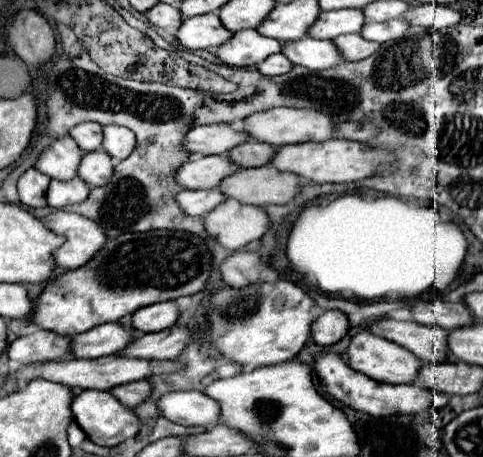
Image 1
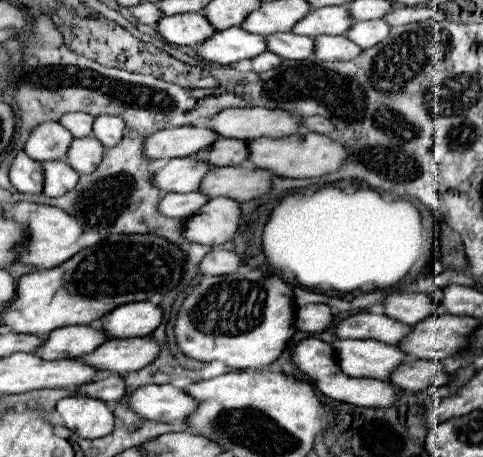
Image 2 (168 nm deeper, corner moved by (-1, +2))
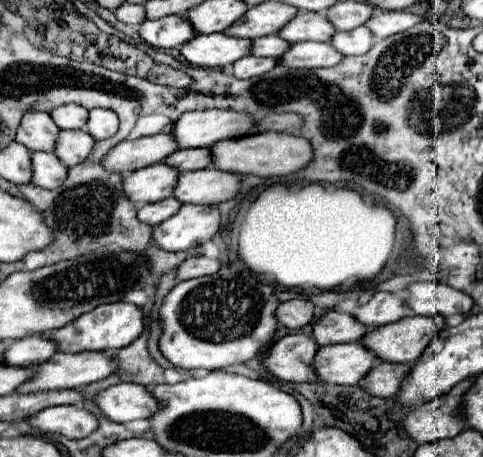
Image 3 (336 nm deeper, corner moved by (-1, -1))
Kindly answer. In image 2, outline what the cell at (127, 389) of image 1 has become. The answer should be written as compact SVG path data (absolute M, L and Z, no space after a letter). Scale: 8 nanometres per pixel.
M111 374L111 376L97 378L89 384L81 384L81 388L75 388L75 392L81 396L103 400L109 404L109 402L119 402L125 396L125 384L123 384L121 376Z

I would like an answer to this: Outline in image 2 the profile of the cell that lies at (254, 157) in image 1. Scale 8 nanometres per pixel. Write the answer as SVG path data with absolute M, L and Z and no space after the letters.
M217 138L209 148L195 152L193 156L211 166L237 166L247 162L247 154L247 142Z

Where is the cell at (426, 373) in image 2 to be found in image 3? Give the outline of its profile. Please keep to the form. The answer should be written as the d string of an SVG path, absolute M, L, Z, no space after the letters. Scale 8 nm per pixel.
M377 363L373 371L369 371L367 379L367 391L377 397L393 397L401 391L405 375L411 373L411 365L403 363Z

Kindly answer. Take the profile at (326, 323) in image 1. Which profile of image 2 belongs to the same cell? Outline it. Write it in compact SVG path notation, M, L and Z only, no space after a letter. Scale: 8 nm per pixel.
M307 304L299 306L295 312L295 326L303 332L321 332L331 324L331 310L327 304Z

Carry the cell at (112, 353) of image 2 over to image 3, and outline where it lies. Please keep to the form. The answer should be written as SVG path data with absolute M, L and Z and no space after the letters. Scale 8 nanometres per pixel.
M81 351L81 353L57 353L53 359L37 365L37 379L25 383L19 393L31 393L39 389L75 389L101 381L117 371L117 359L111 353Z

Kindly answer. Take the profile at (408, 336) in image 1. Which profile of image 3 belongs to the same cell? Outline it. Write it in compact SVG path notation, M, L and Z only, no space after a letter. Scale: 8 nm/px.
M327 311L319 321L313 325L313 337L315 341L323 345L331 343L349 343L349 341L359 341L369 333L367 325L357 321L349 313L341 311Z

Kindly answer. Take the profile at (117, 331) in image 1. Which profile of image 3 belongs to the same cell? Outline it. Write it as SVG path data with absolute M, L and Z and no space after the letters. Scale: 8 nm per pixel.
M33 335L15 341L7 353L5 353L5 363L9 365L19 365L19 367L29 367L29 365L39 365L49 361L59 349L59 343L53 341L51 337L43 335Z

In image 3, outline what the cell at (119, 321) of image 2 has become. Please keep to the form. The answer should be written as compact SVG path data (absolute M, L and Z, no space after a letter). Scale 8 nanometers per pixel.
M109 303L95 307L93 311L81 315L77 323L69 323L69 327L61 327L55 333L51 333L53 339L57 339L59 349L65 353L77 353L77 351L119 351L121 347L133 343L143 333L143 311L133 303Z

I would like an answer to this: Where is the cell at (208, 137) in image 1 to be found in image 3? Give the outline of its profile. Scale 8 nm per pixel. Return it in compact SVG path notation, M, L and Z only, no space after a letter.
M171 133L141 137L135 141L121 141L117 147L109 151L109 155L103 159L103 165L105 169L117 173L137 171L141 167L149 167L165 161L165 157L173 155L177 149L179 143Z

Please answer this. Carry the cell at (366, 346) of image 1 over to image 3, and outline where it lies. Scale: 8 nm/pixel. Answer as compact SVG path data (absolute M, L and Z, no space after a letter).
M339 343L321 347L315 357L315 371L319 381L335 385L357 385L379 357L363 343Z

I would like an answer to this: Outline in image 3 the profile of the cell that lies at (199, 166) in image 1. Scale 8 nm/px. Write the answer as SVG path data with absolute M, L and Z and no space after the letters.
M157 163L129 173L123 181L123 189L125 189L125 195L133 199L133 203L137 205L155 203L173 195L179 175L181 173L177 173L175 167Z

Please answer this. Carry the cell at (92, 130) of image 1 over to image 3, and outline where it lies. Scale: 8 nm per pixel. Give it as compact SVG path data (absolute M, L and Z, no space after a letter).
M69 103L65 107L53 109L51 117L59 129L83 129L89 119L89 111L81 105Z

